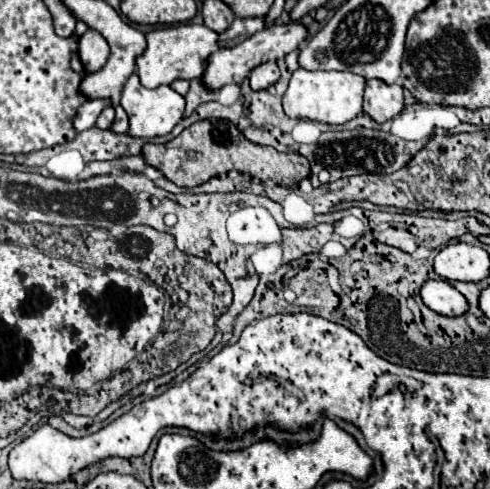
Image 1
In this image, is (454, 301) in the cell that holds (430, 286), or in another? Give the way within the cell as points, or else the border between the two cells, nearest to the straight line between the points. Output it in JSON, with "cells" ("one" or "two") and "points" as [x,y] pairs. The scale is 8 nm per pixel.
{"cells":"one","points":[[442,292]]}

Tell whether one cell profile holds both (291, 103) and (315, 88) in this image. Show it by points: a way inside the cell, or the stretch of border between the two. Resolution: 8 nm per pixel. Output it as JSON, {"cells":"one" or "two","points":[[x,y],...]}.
{"cells":"one","points":[[304,100]]}

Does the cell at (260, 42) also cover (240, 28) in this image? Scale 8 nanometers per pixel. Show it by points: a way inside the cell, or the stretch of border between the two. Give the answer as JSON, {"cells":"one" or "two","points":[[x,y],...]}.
{"cells":"two","points":[[200,79],[209,55],[216,53],[219,49],[238,45],[241,41],[251,37],[251,35],[262,31],[266,26]]}

